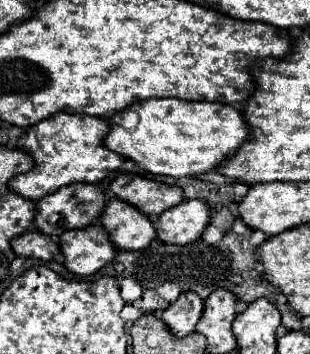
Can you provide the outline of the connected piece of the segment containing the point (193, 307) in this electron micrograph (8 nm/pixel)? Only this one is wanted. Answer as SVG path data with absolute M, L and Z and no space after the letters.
M186 291L180 293L180 297L174 303L170 303L170 307L162 315L162 321L176 337L184 337L194 331L198 319L202 317L202 309L202 299L196 293Z

